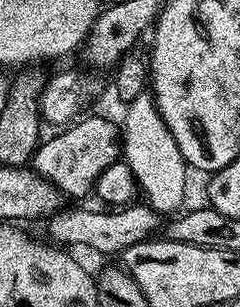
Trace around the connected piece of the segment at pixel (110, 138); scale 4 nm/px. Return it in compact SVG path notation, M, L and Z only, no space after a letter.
M91 115L88 119L80 118L70 124L66 129L55 133L52 139L44 138L39 147L35 150L33 169L40 177L47 179L58 191L62 191L64 196L79 199L82 195L91 195L96 181L109 169L109 165L120 162L121 159L121 131L107 119L102 119L99 115Z

